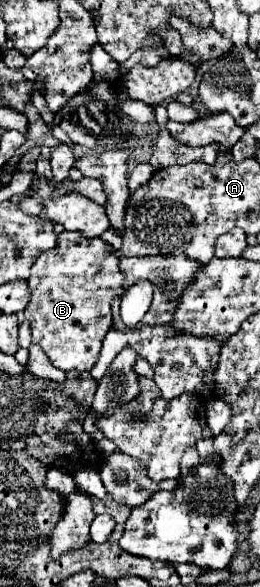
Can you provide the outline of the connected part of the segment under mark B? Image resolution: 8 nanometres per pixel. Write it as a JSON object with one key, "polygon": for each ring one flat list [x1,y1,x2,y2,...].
{"polygon":[[62,231,58,235,58,245,50,251,44,251,38,261,32,265,32,277,28,285,32,289,32,299,24,311,24,317,32,327,32,343,38,343,48,355,54,367,62,371,90,371,98,361,100,345,108,329,112,327,112,299,122,291,124,273,118,269,118,255,102,239,86,239,80,233]]}

